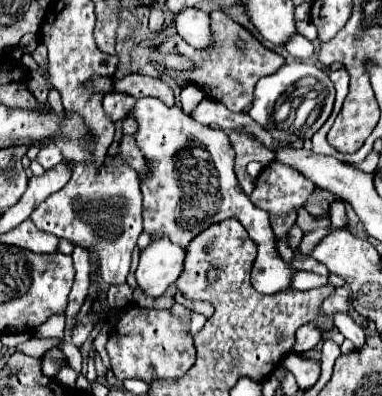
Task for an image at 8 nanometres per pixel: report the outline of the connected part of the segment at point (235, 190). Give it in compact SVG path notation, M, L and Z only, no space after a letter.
M147 97L137 99L127 115L137 121L135 141L149 167L149 173L139 175L139 185L143 193L143 231L151 235L151 241L167 235L173 243L187 249L193 237L203 229L233 217L239 219L249 237L261 245L261 253L251 269L251 283L257 291L271 295L287 289L291 283L291 269L313 271L329 277L329 269L313 257L299 255L291 265L281 261L267 213L259 213L259 209L247 201L247 195L237 183L233 171L235 151L223 129L201 125L191 115L183 113L181 107L167 107L159 99Z

